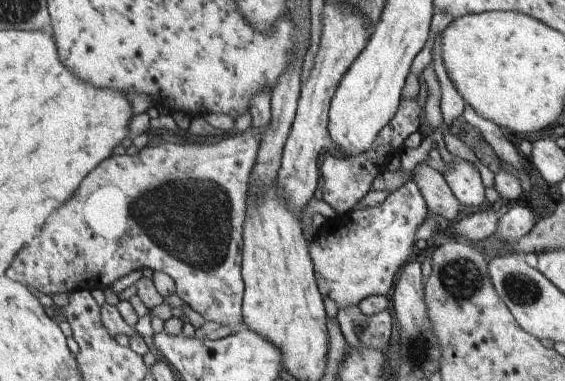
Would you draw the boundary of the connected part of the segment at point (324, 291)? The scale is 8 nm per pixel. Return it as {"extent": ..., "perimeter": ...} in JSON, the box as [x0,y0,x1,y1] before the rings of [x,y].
{"extent":[309,181,425,310],"perimeter":[[[413,181],[404,183],[377,207],[326,219],[309,242],[321,295],[335,301],[338,310],[357,306],[369,296],[389,296],[397,267],[409,257],[415,227],[425,219],[423,193]]]}

